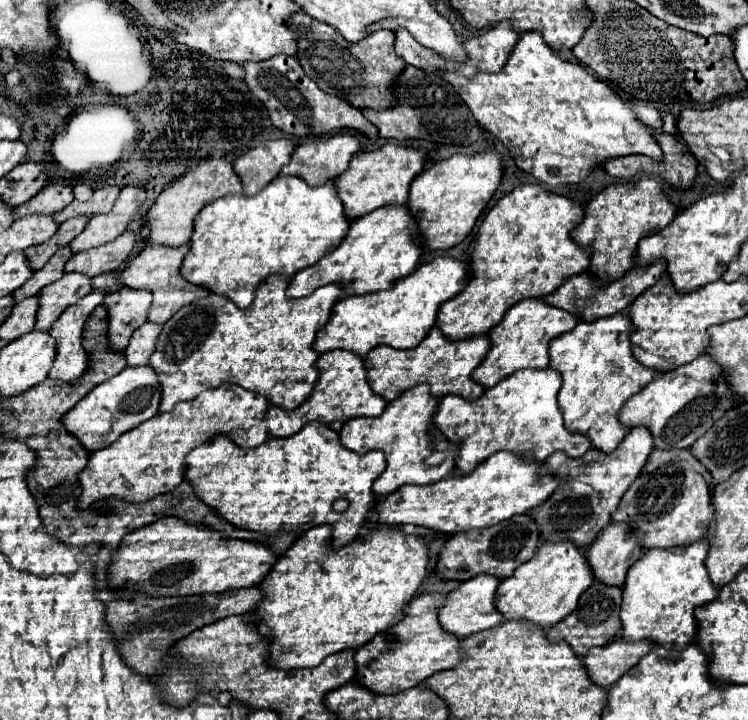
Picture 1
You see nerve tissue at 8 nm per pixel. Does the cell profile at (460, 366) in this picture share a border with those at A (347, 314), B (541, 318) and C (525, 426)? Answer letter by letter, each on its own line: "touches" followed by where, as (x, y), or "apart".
A: touches (398, 348)
B: touches (479, 364)
C: touches (463, 397)

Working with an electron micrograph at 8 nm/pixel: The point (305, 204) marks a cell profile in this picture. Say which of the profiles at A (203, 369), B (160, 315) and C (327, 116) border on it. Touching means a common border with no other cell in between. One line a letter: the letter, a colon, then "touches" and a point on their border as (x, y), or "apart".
A: touches (236, 304)
B: touches (185, 279)
C: apart

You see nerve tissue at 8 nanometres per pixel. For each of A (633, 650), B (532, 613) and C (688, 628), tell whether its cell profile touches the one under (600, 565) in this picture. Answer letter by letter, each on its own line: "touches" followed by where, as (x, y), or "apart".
A: apart
B: touches (589, 565)
C: touches (631, 567)

